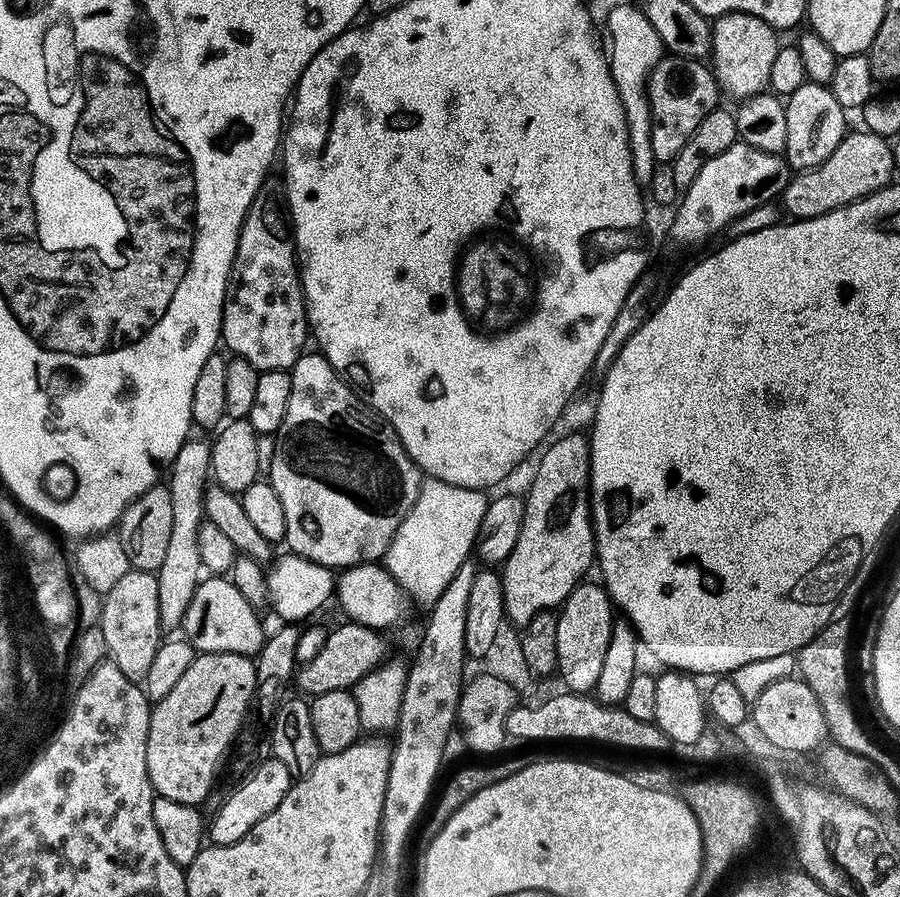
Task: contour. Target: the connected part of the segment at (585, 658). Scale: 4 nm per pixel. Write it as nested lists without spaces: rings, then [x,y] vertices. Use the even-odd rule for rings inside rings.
[[[581,582],[560,605],[557,615],[557,666],[556,672],[567,691],[588,694],[595,689],[601,677],[607,646],[610,645],[614,623],[614,605],[607,588],[599,583]]]

